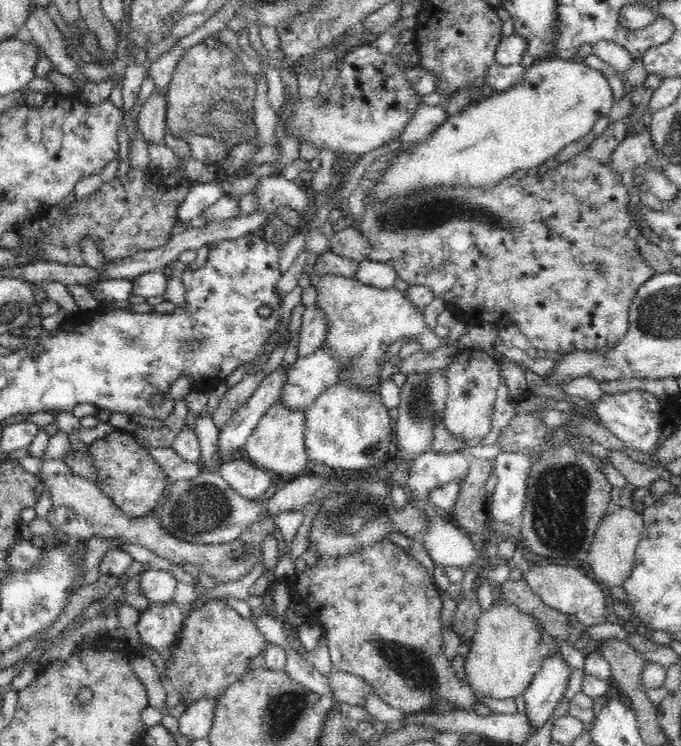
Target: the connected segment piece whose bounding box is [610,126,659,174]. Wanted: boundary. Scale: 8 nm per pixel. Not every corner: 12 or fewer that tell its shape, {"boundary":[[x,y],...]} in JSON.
{"boundary":[[642,126],[612,152],[610,167],[622,174],[655,161],[650,132]]}

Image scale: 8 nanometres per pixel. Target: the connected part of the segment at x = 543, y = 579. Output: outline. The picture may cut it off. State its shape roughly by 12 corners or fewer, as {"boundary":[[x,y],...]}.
{"boundary":[[532,564],[522,574],[546,605],[586,627],[611,613],[576,564]]}

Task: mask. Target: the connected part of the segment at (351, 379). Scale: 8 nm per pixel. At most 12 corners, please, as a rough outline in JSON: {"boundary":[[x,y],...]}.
{"boundary":[[326,274],[316,306],[330,327],[320,347],[341,362],[338,383],[373,391],[387,348],[447,346],[405,298]]}

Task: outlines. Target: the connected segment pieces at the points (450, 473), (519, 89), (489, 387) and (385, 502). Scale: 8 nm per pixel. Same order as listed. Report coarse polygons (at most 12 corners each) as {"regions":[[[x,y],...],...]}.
{"regions":[[[463,453],[419,454],[410,467],[409,494],[422,503],[434,488],[462,481]],[[537,59],[398,152],[367,202],[550,163],[614,103],[600,70]],[[461,351],[447,366],[444,425],[460,439],[492,427],[501,364]],[[356,489],[320,503],[307,542],[340,558],[392,532],[424,536],[427,514]]]}

